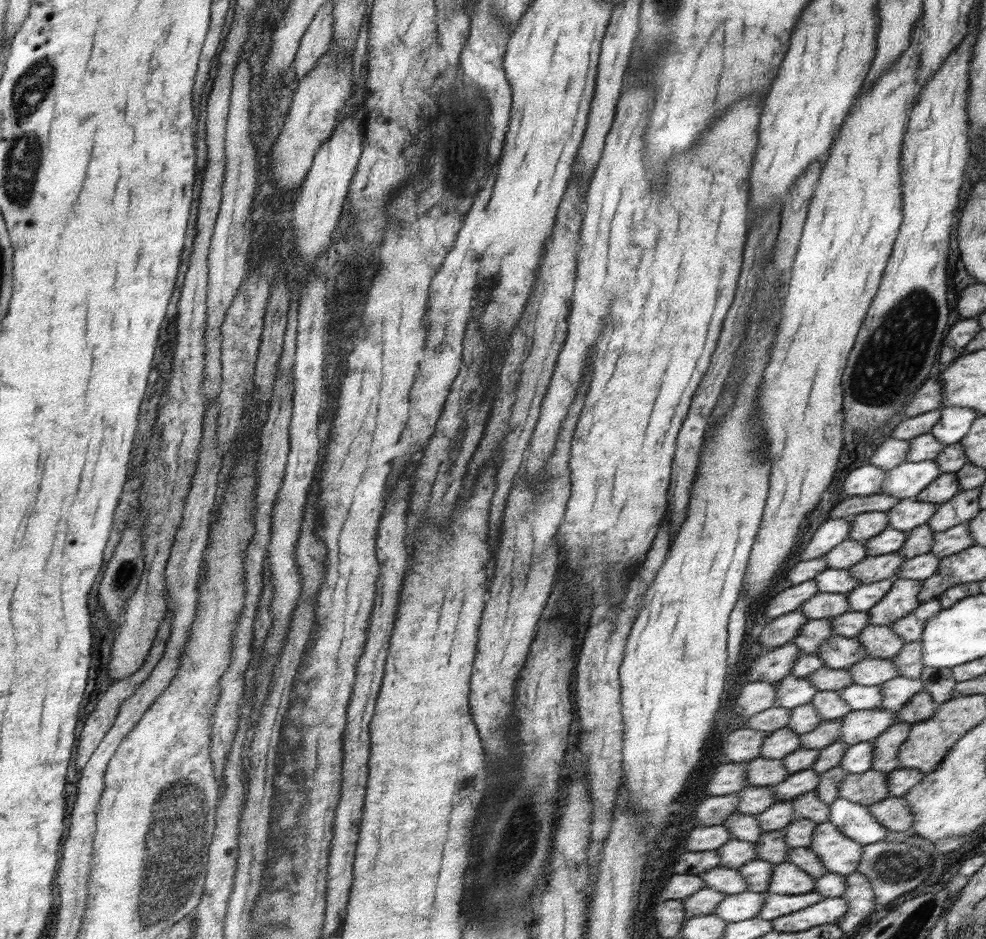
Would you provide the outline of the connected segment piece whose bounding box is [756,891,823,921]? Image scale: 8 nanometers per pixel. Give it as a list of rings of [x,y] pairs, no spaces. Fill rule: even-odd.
[[[814,891],[809,892],[809,894],[800,895],[771,894],[771,892],[764,892],[764,894],[764,907],[760,908],[760,912],[756,916],[771,921],[814,906],[814,904],[823,900],[823,897]]]

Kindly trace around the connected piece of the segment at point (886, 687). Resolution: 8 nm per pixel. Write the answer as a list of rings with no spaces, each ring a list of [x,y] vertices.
[[[902,677],[884,682],[884,684],[880,685],[880,688],[882,688],[883,700],[878,708],[890,712],[898,712],[898,710],[904,708],[916,694],[925,690],[922,680],[912,680]]]

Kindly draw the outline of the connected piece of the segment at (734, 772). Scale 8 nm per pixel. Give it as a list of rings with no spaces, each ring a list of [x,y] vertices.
[[[746,763],[720,764],[710,782],[706,785],[706,794],[724,796],[738,793],[746,784]]]

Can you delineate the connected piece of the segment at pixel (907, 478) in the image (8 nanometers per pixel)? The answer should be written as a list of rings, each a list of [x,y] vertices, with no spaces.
[[[935,460],[904,461],[892,470],[886,470],[886,480],[882,480],[884,484],[880,493],[899,499],[914,499],[942,473]]]

